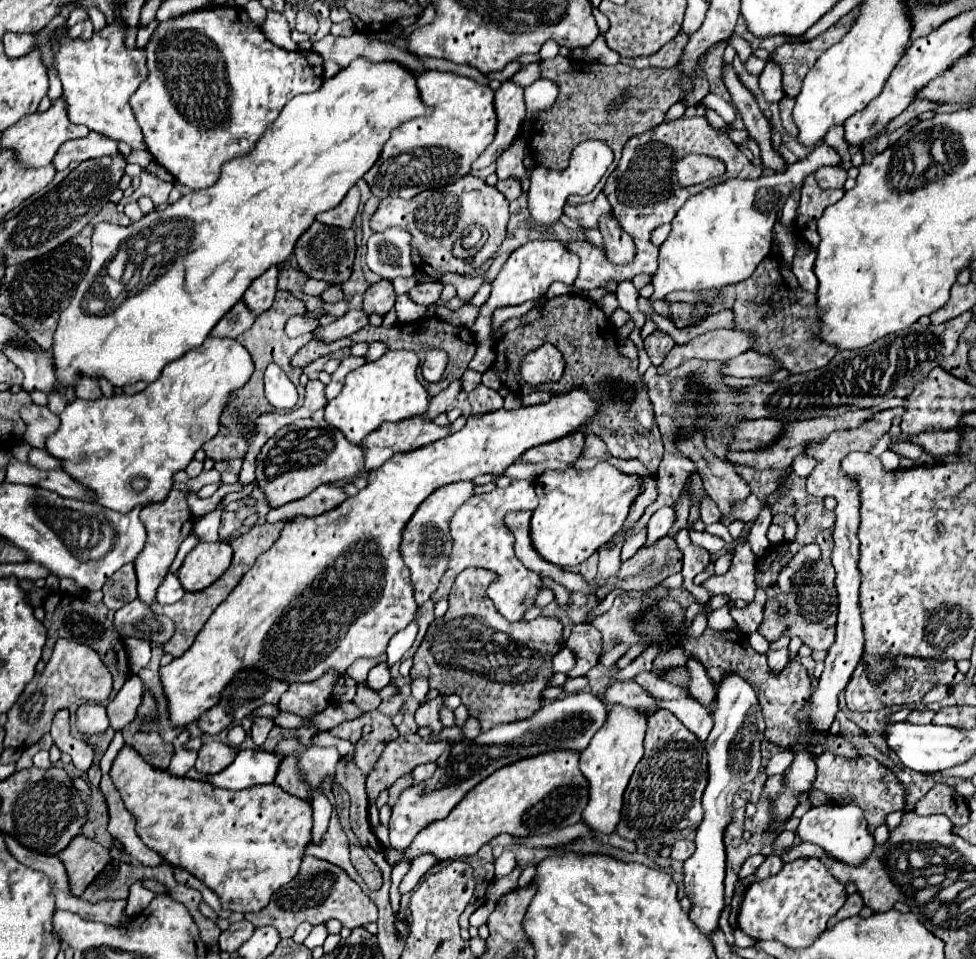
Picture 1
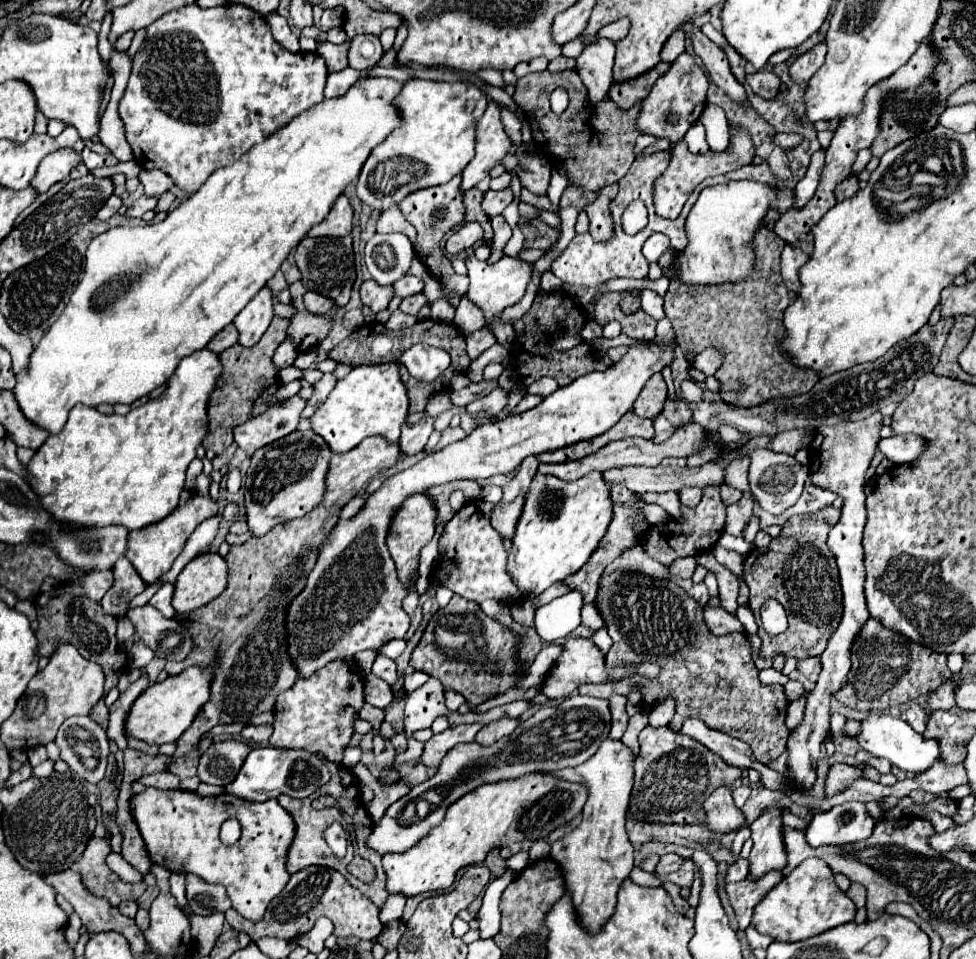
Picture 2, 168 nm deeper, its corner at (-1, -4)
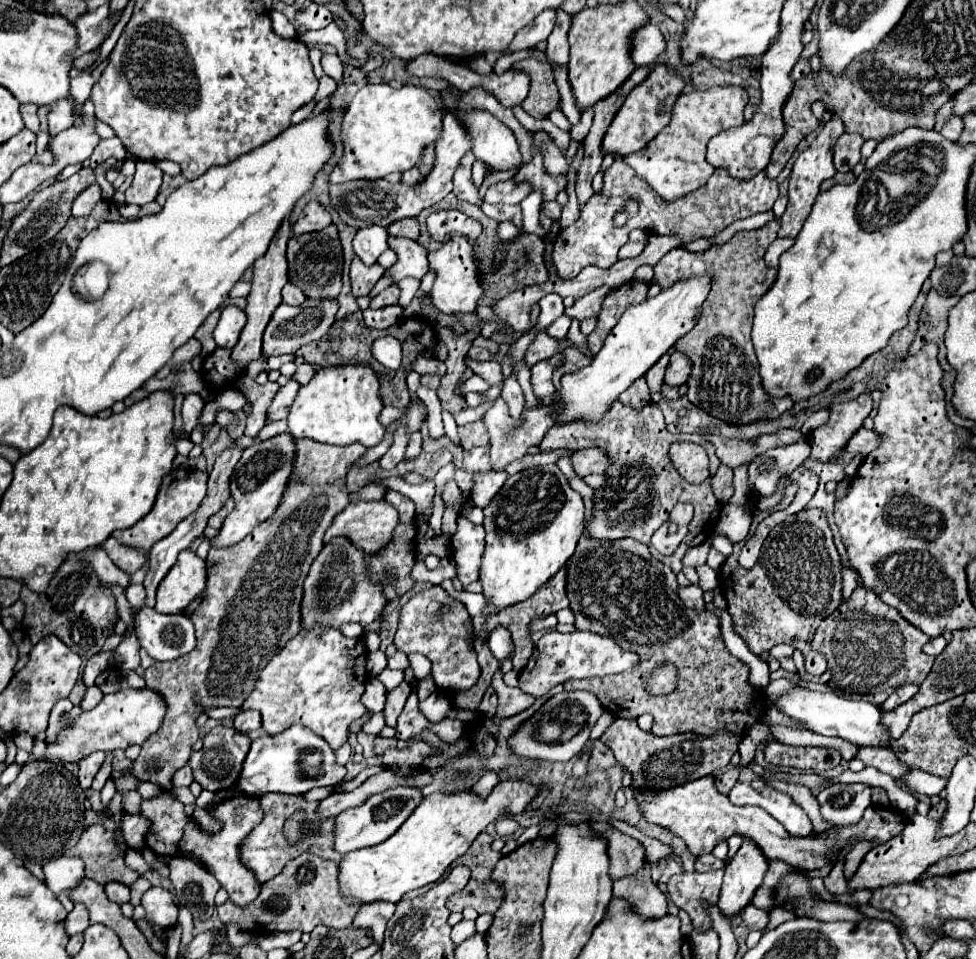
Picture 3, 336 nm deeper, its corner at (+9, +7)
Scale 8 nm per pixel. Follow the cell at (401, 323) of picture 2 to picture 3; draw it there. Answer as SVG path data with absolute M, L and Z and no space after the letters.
M389 305L383 309L365 309L363 319L369 329L387 329L403 319L403 309L399 305Z

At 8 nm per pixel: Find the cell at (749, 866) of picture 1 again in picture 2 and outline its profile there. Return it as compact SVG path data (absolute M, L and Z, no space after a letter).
M737 858L737 862L729 868L725 882L741 882L749 878L749 860L745 858Z

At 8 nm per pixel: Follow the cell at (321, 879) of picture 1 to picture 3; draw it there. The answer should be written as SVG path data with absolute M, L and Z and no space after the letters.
M301 853L299 857L291 859L277 877L261 885L261 893L247 907L239 907L231 903L231 899L227 899L223 905L217 907L219 919L225 925L237 923L239 927L249 929L251 933L257 931L275 933L275 931L295 931L295 929L305 933L321 923L333 929L347 929L357 909L359 907L343 903L343 897L339 895L337 865L333 861L317 857L315 853Z

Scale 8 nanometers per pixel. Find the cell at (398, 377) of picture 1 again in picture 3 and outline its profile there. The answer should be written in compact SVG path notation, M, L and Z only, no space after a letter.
M325 367L299 389L295 403L289 407L287 425L293 437L309 437L329 445L361 443L373 447L383 439L383 425L377 421L381 409L379 381L371 367Z

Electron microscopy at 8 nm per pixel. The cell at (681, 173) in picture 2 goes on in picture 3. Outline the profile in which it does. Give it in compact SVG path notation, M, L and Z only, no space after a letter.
M723 85L723 87L713 87L713 89L707 89L707 91L683 93L683 95L679 95L679 99L673 105L671 123L657 137L653 137L651 143L647 143L641 151L625 155L623 161L631 169L635 169L635 173L639 177L647 179L647 183L659 195L663 195L663 199L679 199L679 195L687 195L687 193L703 187L707 183L707 179L713 175L715 169L705 159L707 143L719 131L727 131L731 127L739 127L743 123L743 109L745 109L745 105L747 105L747 91L743 87L739 87L739 85Z

